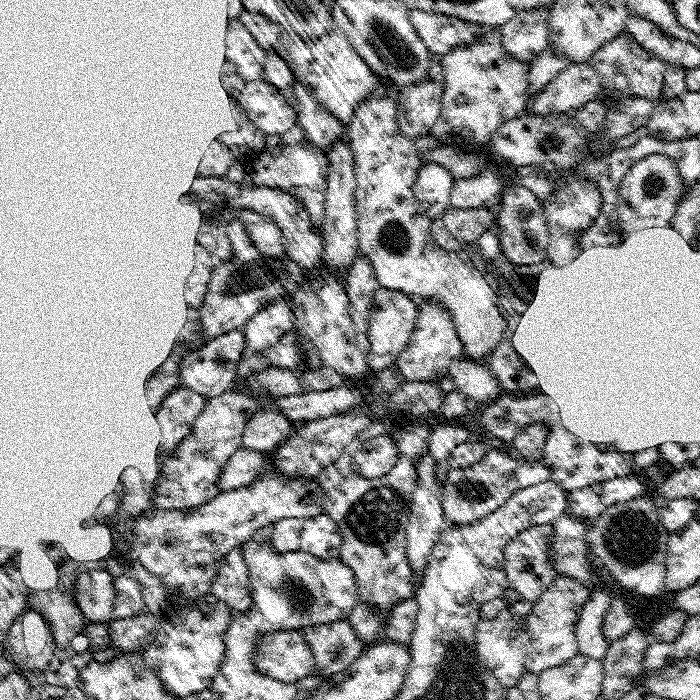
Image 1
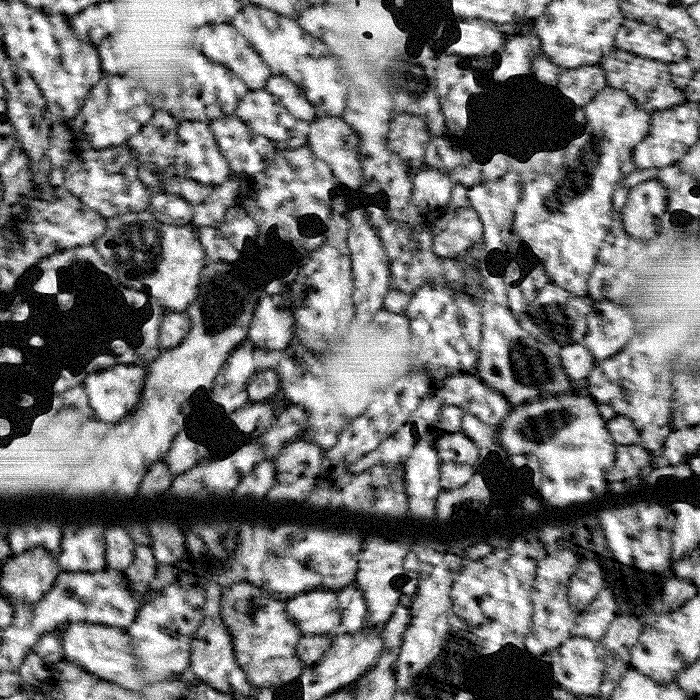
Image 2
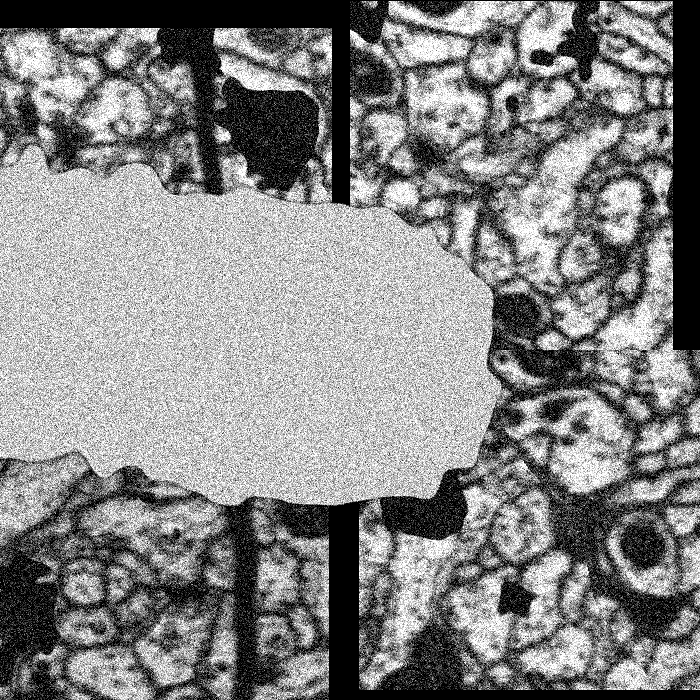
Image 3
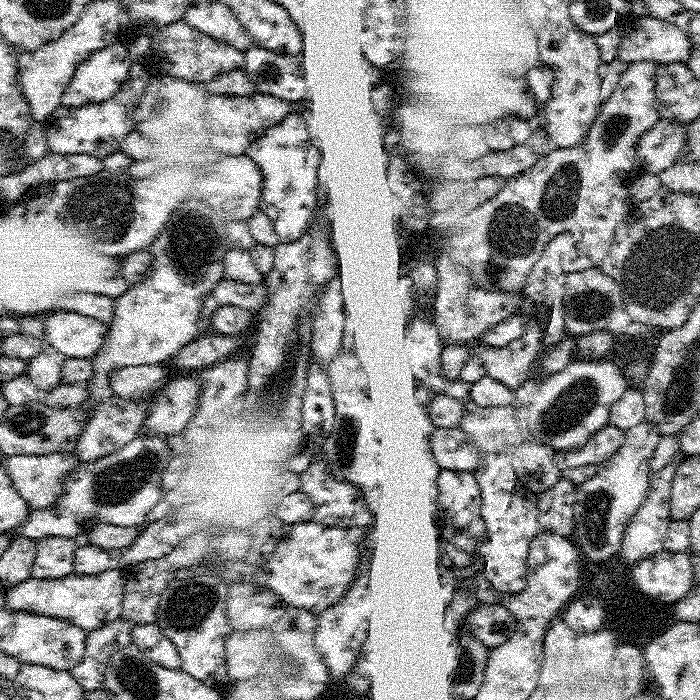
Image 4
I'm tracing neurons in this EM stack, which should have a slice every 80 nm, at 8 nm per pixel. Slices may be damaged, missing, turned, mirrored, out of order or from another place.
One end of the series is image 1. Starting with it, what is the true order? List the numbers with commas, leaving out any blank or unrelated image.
1, 3, 2, 4

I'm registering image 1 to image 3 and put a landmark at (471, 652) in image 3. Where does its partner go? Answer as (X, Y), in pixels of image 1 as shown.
(492, 679)

